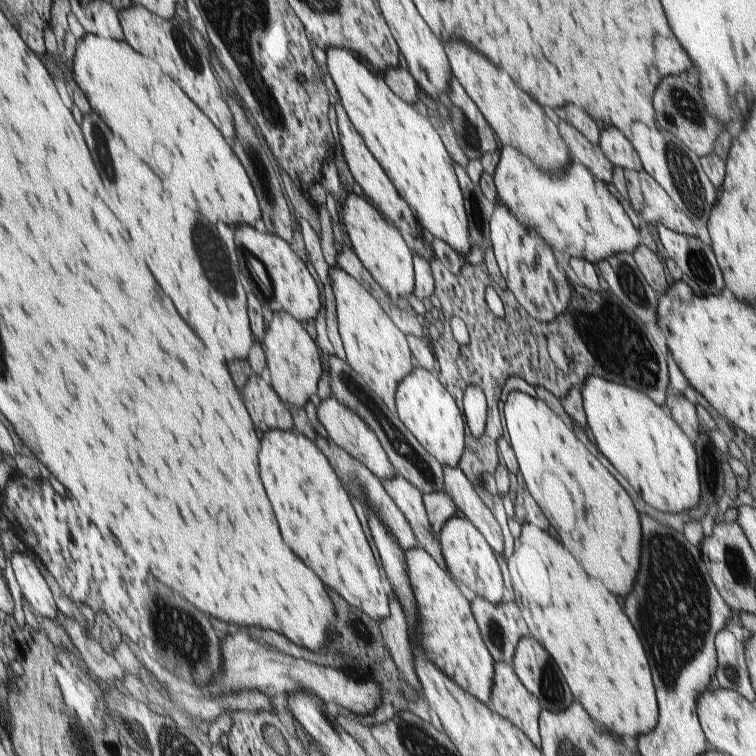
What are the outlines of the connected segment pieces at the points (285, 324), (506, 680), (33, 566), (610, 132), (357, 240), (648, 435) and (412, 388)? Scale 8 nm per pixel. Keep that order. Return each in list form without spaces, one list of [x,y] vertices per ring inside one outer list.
[[[282,310],[282,312],[273,312],[272,320],[264,332],[263,347],[274,392],[289,409],[294,406],[304,410],[308,398],[316,394],[316,382],[320,384],[318,380],[320,374],[324,374],[320,366],[318,346],[304,330],[304,326]]]
[[[496,662],[496,676],[489,706],[528,734],[530,741],[541,749],[538,698],[524,687],[513,667],[506,662]]]
[[[15,551],[12,553],[11,563],[21,586],[23,596],[29,600],[30,606],[40,616],[59,619],[61,610],[58,606],[54,591],[48,580],[40,572],[38,562],[34,562],[31,551]]]
[[[617,127],[605,128],[600,132],[600,142],[604,156],[612,163],[624,170],[634,170],[640,172],[643,166],[629,137],[621,133]]]
[[[348,192],[343,205],[342,221],[346,234],[350,237],[351,248],[368,269],[374,280],[390,298],[408,297],[414,291],[414,270],[412,270],[412,252],[406,246],[402,234],[394,228],[382,213],[369,201]]]
[[[590,378],[582,388],[584,413],[588,426],[592,430],[594,442],[598,444],[606,459],[624,476],[632,488],[656,510],[669,513],[681,513],[690,510],[700,500],[700,474],[698,474],[698,456],[690,438],[676,424],[670,414],[658,406],[652,397],[626,384],[614,384],[604,378]]]
[[[422,366],[415,367],[397,385],[395,406],[398,418],[422,447],[443,466],[456,467],[464,450],[464,418],[458,404],[440,384],[436,374]]]

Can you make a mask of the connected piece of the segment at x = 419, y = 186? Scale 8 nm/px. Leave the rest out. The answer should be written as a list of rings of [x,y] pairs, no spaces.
[[[328,48],[326,64],[358,134],[384,172],[394,176],[397,191],[402,192],[406,204],[416,214],[423,232],[429,238],[444,240],[459,256],[474,252],[474,244],[470,244],[470,218],[454,162],[421,104],[398,98],[388,88],[383,72],[374,72],[366,60],[358,60],[345,48]]]

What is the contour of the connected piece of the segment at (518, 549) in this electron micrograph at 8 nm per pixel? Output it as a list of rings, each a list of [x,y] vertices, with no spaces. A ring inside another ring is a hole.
[[[525,522],[522,525],[520,538],[514,540],[514,554],[508,559],[508,569],[512,577],[514,601],[518,604],[524,624],[564,674],[574,700],[578,700],[604,729],[614,736],[618,734],[617,738],[637,738],[638,735],[647,735],[653,731],[660,719],[656,683],[652,684],[653,676],[642,642],[616,596],[600,580],[590,578],[558,540],[534,524]]]

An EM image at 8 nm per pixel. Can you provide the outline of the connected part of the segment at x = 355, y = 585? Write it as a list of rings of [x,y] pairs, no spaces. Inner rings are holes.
[[[296,430],[264,432],[262,480],[266,480],[266,488],[270,488],[270,500],[274,500],[274,512],[278,512],[278,524],[282,524],[286,540],[298,548],[298,556],[310,560],[318,572],[322,568],[326,586],[330,584],[330,588],[338,590],[348,605],[380,623],[388,618],[388,594],[382,586],[376,556],[352,508],[348,492],[342,488],[342,482],[315,441]]]

